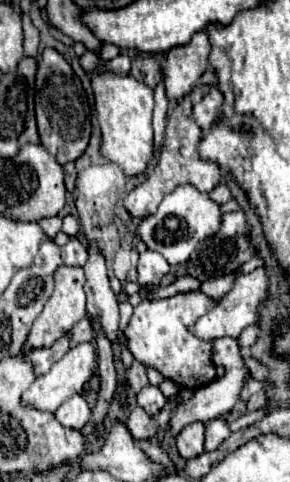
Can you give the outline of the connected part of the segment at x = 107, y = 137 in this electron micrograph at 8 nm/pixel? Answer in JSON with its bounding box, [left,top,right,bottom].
[92,72,154,176]

